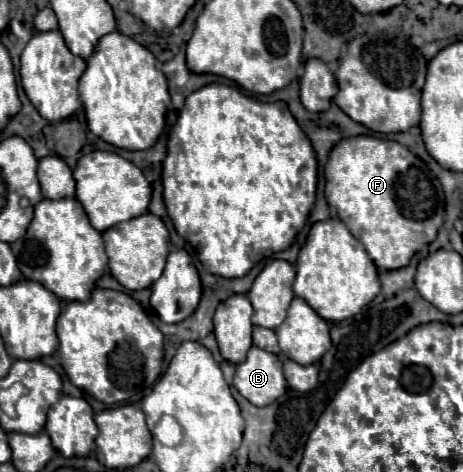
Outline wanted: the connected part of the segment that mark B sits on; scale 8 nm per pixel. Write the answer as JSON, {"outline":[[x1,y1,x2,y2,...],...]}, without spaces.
{"outline":[[252,347,242,365,236,367,234,387,256,407,266,407,286,393,286,379,278,355]]}

